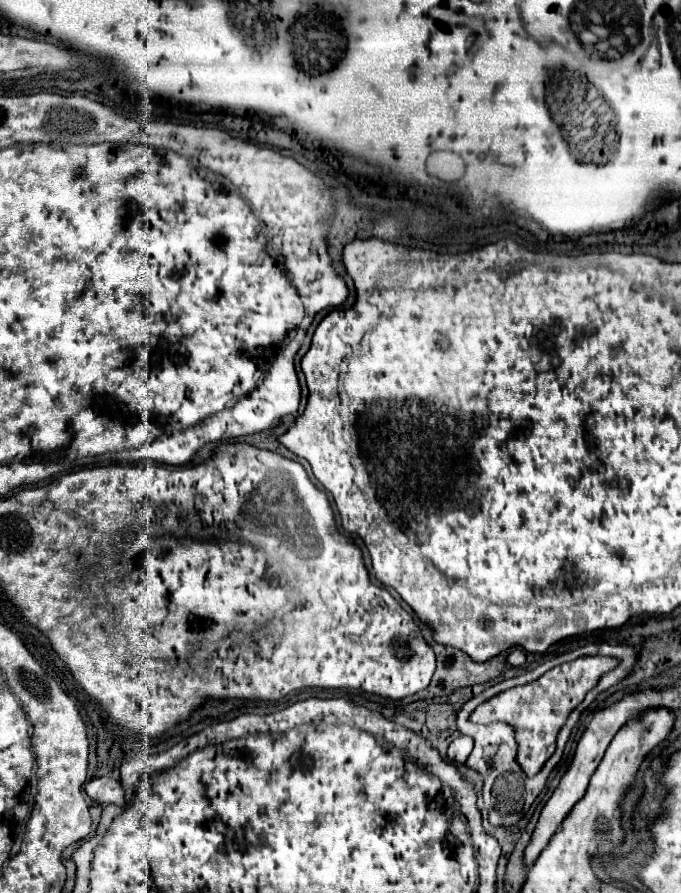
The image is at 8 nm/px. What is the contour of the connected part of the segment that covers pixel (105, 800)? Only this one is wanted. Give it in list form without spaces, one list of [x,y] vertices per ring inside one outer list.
[[[94,778],[86,784],[86,794],[98,804],[124,804],[122,784],[114,778]]]

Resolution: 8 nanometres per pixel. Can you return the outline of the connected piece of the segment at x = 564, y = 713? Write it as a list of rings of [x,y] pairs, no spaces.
[[[580,656],[578,660],[560,664],[540,676],[538,680],[514,686],[506,692],[500,692],[492,696],[490,700],[482,702],[470,716],[470,722],[474,724],[492,724],[492,722],[506,722],[516,732],[516,762],[524,770],[526,776],[534,776],[540,772],[540,768],[546,764],[546,760],[556,750],[556,736],[560,728],[566,724],[570,712],[584,700],[588,690],[592,690],[598,680],[614,670],[618,666],[618,658],[610,656]]]

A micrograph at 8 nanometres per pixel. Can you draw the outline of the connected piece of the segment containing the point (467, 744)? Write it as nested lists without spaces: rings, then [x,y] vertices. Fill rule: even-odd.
[[[458,736],[448,746],[448,758],[458,764],[464,764],[470,752],[472,752],[472,738],[468,738],[468,736]]]

